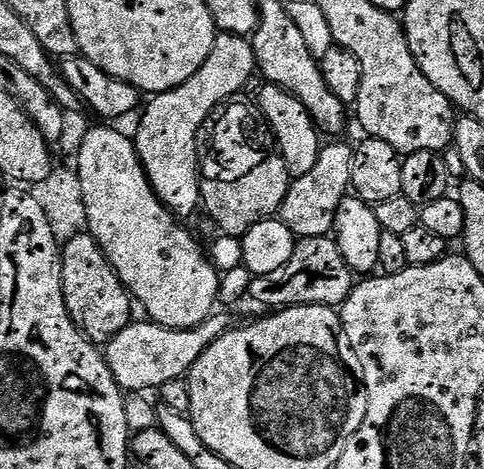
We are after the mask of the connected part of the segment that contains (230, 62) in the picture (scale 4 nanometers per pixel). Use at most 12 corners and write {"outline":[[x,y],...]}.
{"outline":[[222,33],[144,107],[135,145],[161,199],[198,180],[197,133],[248,84],[252,41]]}

